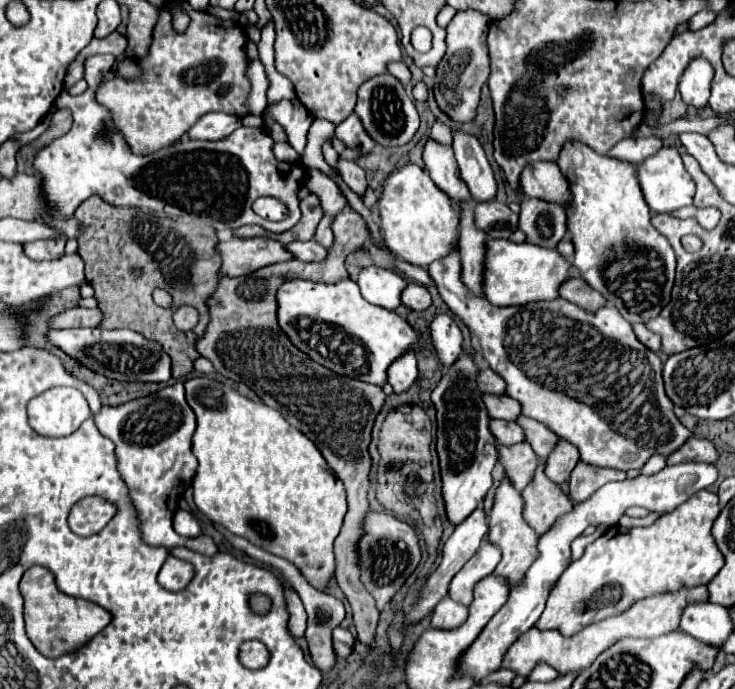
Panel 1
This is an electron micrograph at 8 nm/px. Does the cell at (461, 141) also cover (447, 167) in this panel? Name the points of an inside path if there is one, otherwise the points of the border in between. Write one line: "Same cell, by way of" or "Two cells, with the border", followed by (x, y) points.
Two cells, with the border (451, 145), (459, 165), (459, 174), (462, 181), (468, 186), (472, 200)

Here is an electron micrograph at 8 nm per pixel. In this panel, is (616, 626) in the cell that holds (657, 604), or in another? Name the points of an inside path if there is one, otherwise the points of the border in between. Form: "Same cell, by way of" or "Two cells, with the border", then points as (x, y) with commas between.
Same cell, by way of (640, 626)

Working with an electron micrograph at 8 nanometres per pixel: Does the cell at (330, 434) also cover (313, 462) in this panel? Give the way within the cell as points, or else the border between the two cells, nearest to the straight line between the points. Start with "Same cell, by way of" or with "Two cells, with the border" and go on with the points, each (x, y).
Two cells, with the border (290, 425), (299, 429), (310, 441), (314, 442), (314, 445), (318, 447), (324, 459), (328, 462), (331, 470), (342, 480), (345, 487)

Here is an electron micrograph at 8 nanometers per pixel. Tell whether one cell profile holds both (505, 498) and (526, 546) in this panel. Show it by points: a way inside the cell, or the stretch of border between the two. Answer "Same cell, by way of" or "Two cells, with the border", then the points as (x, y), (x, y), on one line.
Same cell, by way of (515, 524)

